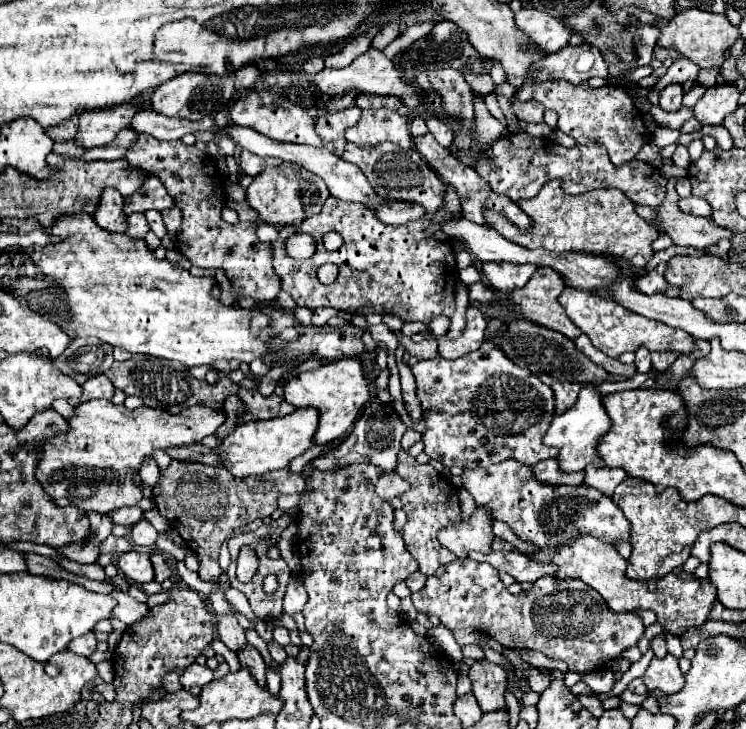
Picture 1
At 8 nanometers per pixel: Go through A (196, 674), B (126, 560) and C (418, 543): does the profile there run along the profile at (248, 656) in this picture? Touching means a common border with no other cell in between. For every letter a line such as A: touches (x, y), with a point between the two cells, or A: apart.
A: apart
B: apart
C: apart

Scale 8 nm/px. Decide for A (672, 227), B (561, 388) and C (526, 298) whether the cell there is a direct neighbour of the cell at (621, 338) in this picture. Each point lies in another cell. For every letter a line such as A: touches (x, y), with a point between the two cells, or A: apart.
A: apart
B: apart
C: touches (567, 313)

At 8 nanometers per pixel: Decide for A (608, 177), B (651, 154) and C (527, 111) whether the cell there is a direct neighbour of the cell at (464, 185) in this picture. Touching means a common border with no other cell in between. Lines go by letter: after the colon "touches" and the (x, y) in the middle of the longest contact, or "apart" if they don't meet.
A: touches (491, 187)
B: apart
C: apart

